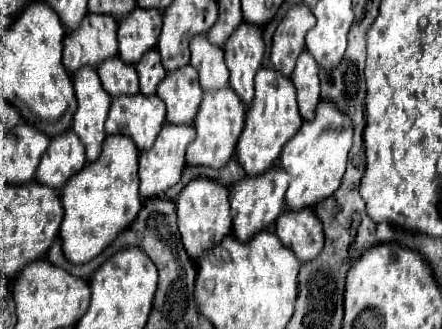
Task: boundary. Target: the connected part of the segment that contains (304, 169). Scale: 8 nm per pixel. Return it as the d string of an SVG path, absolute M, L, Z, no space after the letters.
M321 101L315 111L313 121L305 121L299 133L283 147L281 165L293 177L287 189L287 207L305 209L315 207L329 195L333 195L343 179L347 167L347 153L353 143L351 119L341 113L335 105Z

